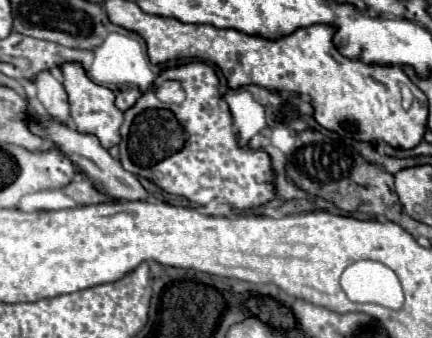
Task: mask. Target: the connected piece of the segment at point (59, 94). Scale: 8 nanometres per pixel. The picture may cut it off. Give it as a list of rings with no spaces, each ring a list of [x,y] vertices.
[[[48,72],[48,74],[38,74],[36,82],[38,86],[38,100],[50,114],[50,118],[68,124],[70,118],[70,108],[68,108],[68,96],[64,94],[64,86],[58,82],[58,78]]]

